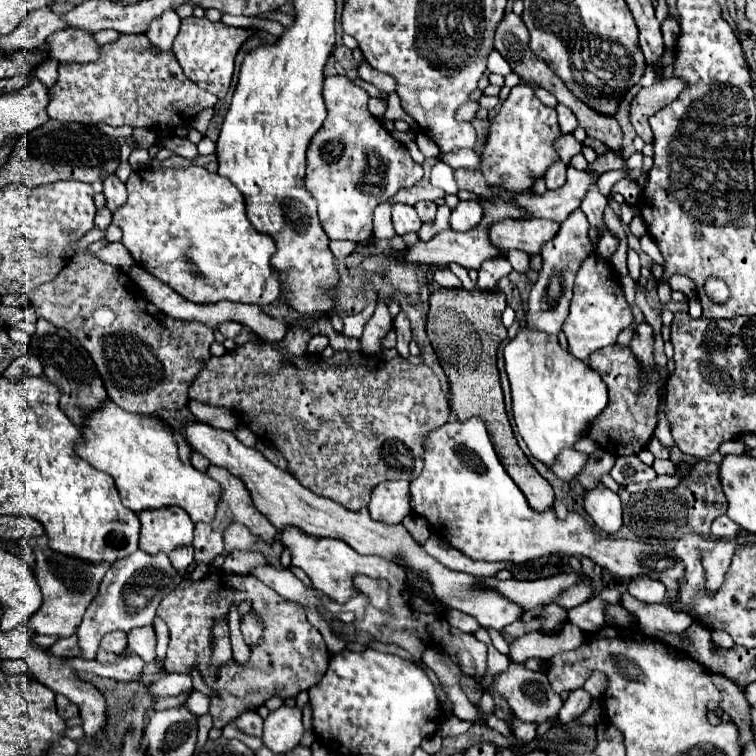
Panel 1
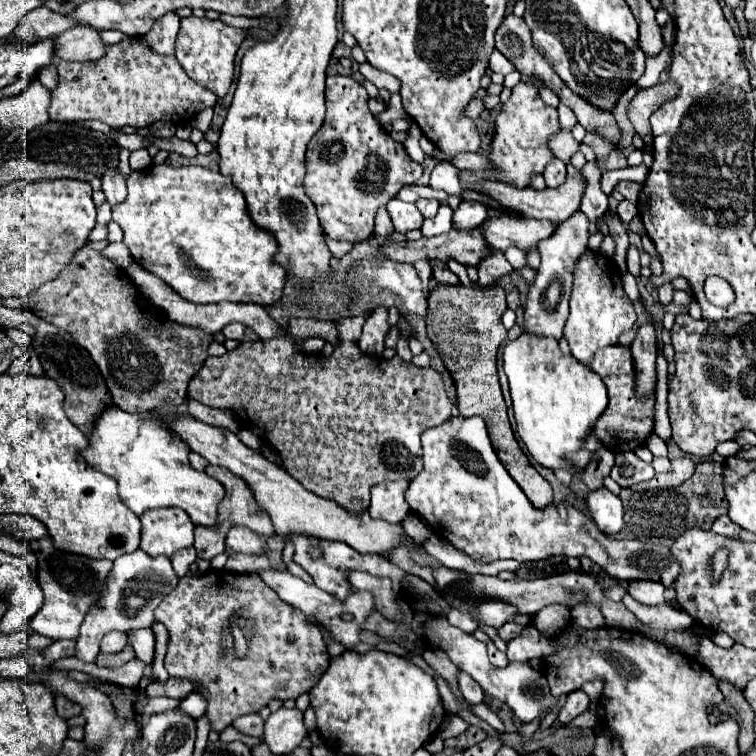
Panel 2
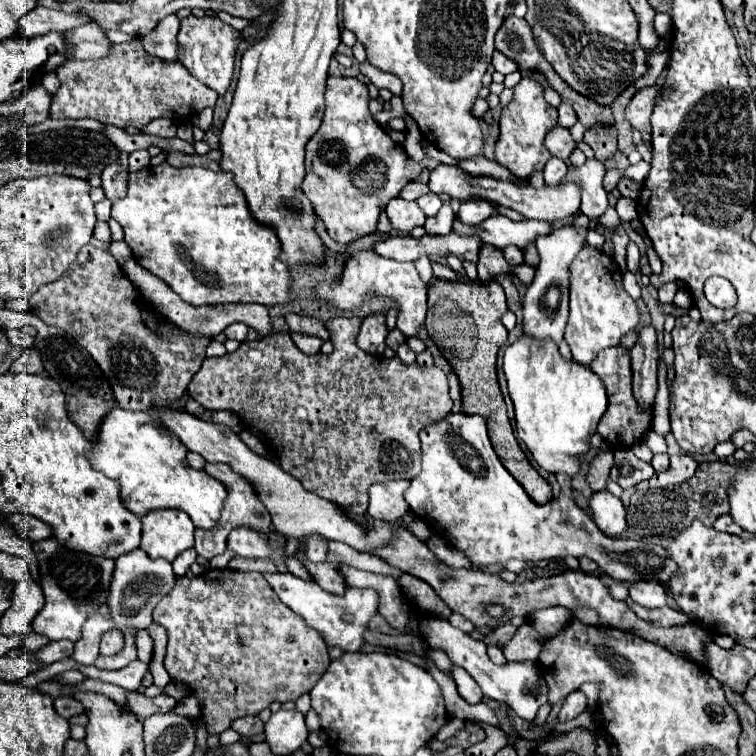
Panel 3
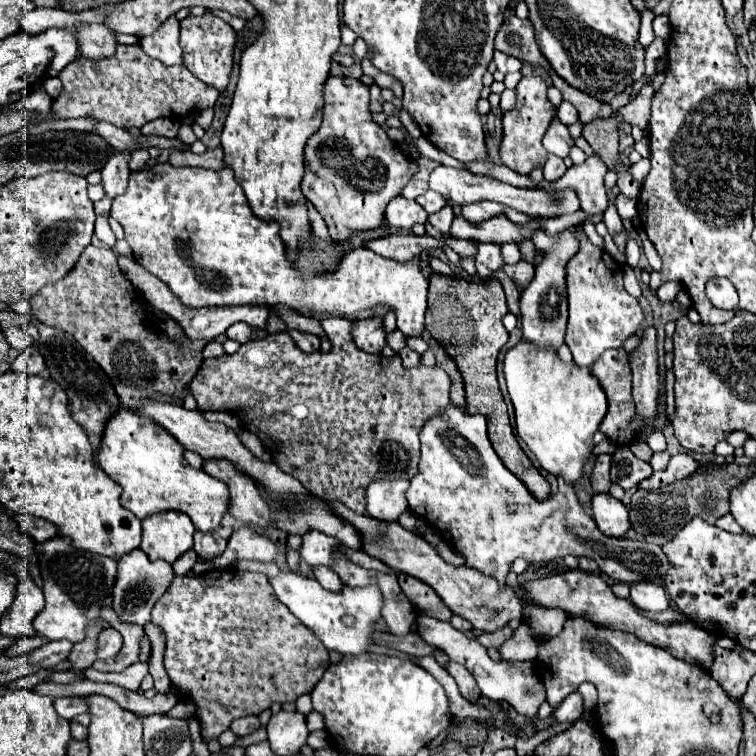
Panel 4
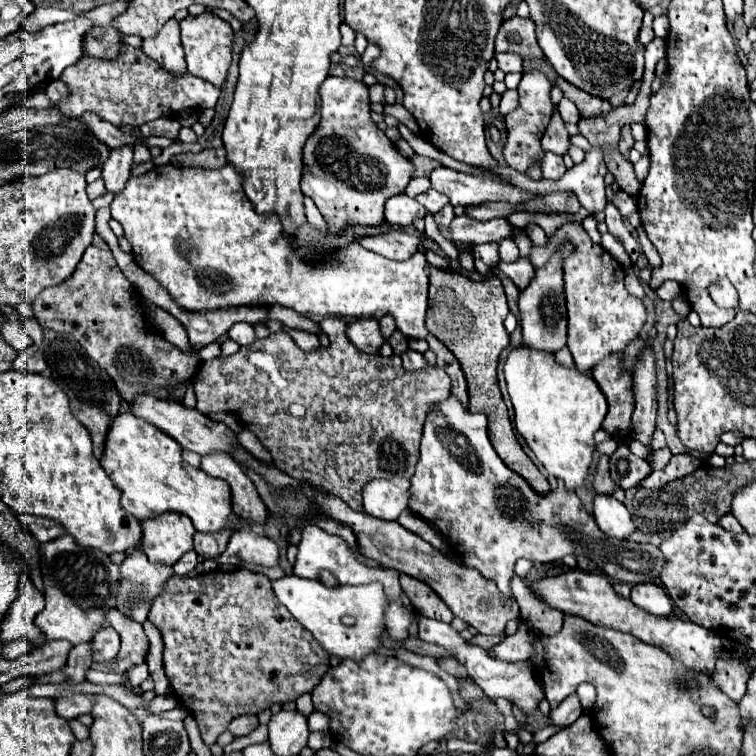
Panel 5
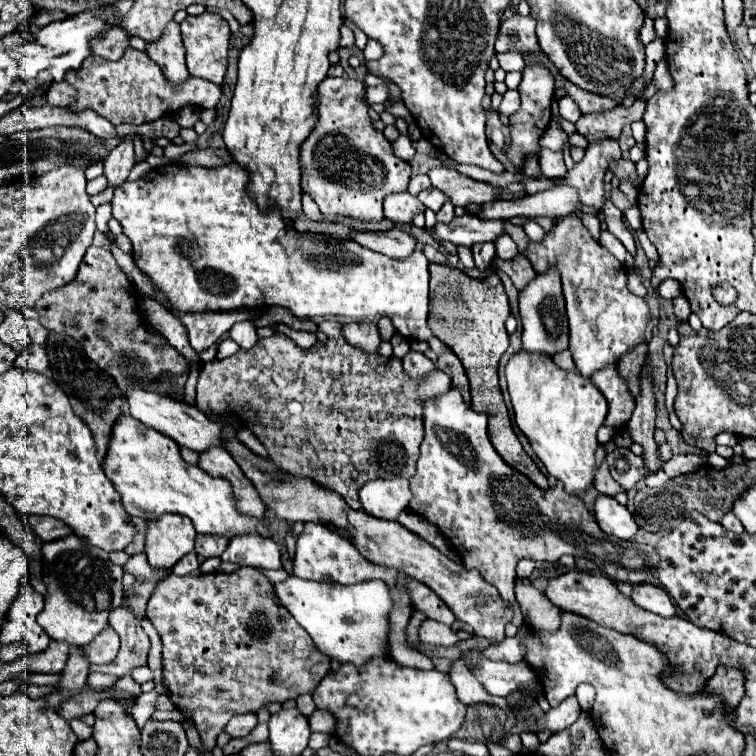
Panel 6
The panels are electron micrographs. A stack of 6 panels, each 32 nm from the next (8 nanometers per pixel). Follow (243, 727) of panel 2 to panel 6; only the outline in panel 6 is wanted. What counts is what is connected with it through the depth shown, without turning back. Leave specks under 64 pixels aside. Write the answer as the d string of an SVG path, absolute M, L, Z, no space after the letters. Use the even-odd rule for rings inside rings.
M240 714L240 716L234 716L234 718L228 722L226 732L228 732L232 738L242 738L242 736L250 734L256 724L258 724L256 714Z

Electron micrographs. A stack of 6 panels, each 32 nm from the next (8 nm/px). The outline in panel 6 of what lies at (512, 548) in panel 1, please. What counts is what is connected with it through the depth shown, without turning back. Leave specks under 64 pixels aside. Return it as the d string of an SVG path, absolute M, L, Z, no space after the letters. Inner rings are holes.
M454 388L448 390L448 394L444 396L424 402L424 440L420 446L416 474L410 478L410 490L412 490L410 510L416 516L432 522L444 534L444 538L462 558L462 564L466 568L476 568L484 580L488 580L498 588L500 596L514 608L512 622L518 628L524 624L520 606L514 598L514 578L516 578L514 568L520 558L556 562L564 554L572 554L592 560L604 576L618 582L628 582L634 586L654 580L656 568L660 564L660 556L656 556L654 546L630 540L616 540L614 536L604 534L596 524L594 516L586 510L584 502L578 496L564 492L564 486L560 482L556 484L556 488L548 488L546 492L536 488L526 476L510 468L498 456L494 446L490 444L486 424L488 416L470 410L464 404L460 392Z

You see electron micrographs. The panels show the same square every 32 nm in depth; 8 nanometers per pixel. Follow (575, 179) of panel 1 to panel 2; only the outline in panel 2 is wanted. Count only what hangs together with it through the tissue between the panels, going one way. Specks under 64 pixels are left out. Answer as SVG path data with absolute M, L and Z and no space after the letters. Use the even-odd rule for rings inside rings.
M570 166L570 176L566 178L566 182L558 188L546 188L542 192L534 190L534 188L514 188L508 184L496 184L496 182L484 182L484 188L488 192L488 196L508 208L516 208L522 216L526 218L538 218L538 220L552 220L556 224L564 222L566 218L570 218L578 208L580 208L580 196L584 194L584 180L580 180L580 172Z

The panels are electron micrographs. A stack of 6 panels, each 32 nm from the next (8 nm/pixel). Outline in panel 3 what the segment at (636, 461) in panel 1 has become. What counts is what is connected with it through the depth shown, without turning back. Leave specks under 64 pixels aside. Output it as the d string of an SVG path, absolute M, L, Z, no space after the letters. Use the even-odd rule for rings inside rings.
M616 450L614 452L614 466L610 478L618 482L622 488L636 486L642 480L650 480L654 476L654 468L640 458L634 456L632 450Z

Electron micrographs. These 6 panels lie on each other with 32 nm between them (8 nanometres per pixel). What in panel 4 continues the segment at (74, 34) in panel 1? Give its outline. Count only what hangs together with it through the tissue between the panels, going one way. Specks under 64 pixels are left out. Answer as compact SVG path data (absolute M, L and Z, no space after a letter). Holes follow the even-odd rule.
M88 24L76 32L76 40L80 40L80 58L106 58L112 56L116 50L116 40L112 30L104 24Z

